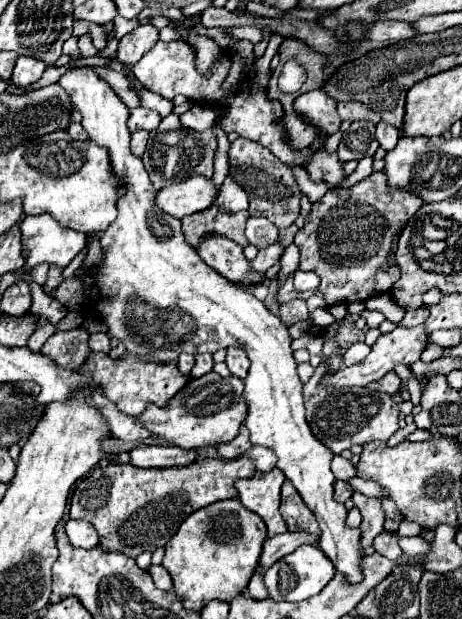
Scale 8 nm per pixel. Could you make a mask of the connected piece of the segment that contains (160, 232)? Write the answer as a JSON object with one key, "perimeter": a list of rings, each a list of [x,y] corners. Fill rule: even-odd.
{"perimeter":[[[74,67],[66,71],[58,81],[72,97],[72,103],[82,113],[82,127],[88,131],[90,139],[98,143],[100,147],[106,147],[110,151],[112,167],[118,175],[124,177],[126,195],[120,197],[118,203],[118,217],[116,221],[102,233],[100,245],[104,249],[106,259],[98,269],[92,273],[78,271],[86,281],[86,293],[92,301],[94,309],[94,283],[100,291],[100,297],[96,301],[96,317],[108,325],[108,335],[120,339],[130,355],[136,355],[140,359],[152,359],[158,363],[172,363],[180,353],[212,353],[219,349],[228,347],[242,347],[252,361],[248,377],[246,377],[246,389],[244,397],[248,403],[248,417],[246,427],[250,429],[250,441],[252,445],[268,447],[278,457],[278,469],[284,471],[286,479],[296,487],[302,501],[310,507],[310,511],[316,515],[322,535],[318,547],[324,551],[324,555],[332,561],[334,569],[346,577],[348,583],[360,583],[362,577],[362,557],[364,549],[360,545],[360,529],[352,529],[346,525],[348,509],[344,503],[338,503],[334,499],[334,473],[330,471],[330,463],[334,453],[324,447],[310,431],[306,417],[304,417],[304,401],[302,401],[302,383],[298,379],[296,361],[292,357],[292,339],[288,333],[288,327],[282,323],[280,317],[272,315],[262,301],[258,301],[252,293],[248,293],[244,287],[238,287],[224,279],[220,273],[216,273],[212,267],[208,267],[202,257],[196,253],[196,249],[188,247],[180,219],[168,215],[160,207],[156,207],[156,193],[158,189],[150,183],[142,159],[136,157],[130,151],[130,129],[128,129],[128,117],[130,109],[124,107],[120,97],[114,93],[114,89],[102,81],[92,67]]]}

